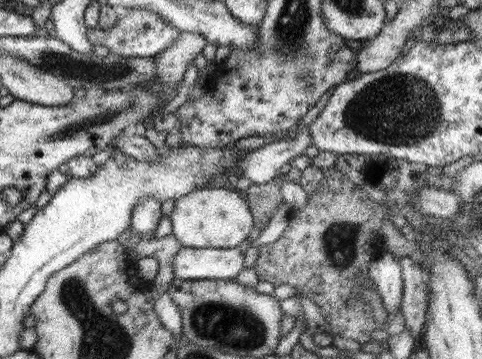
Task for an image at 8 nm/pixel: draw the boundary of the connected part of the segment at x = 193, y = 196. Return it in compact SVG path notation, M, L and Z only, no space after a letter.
M231 186L203 188L191 191L174 201L170 215L173 234L185 247L195 249L237 248L242 241L252 239L254 219L243 194Z

